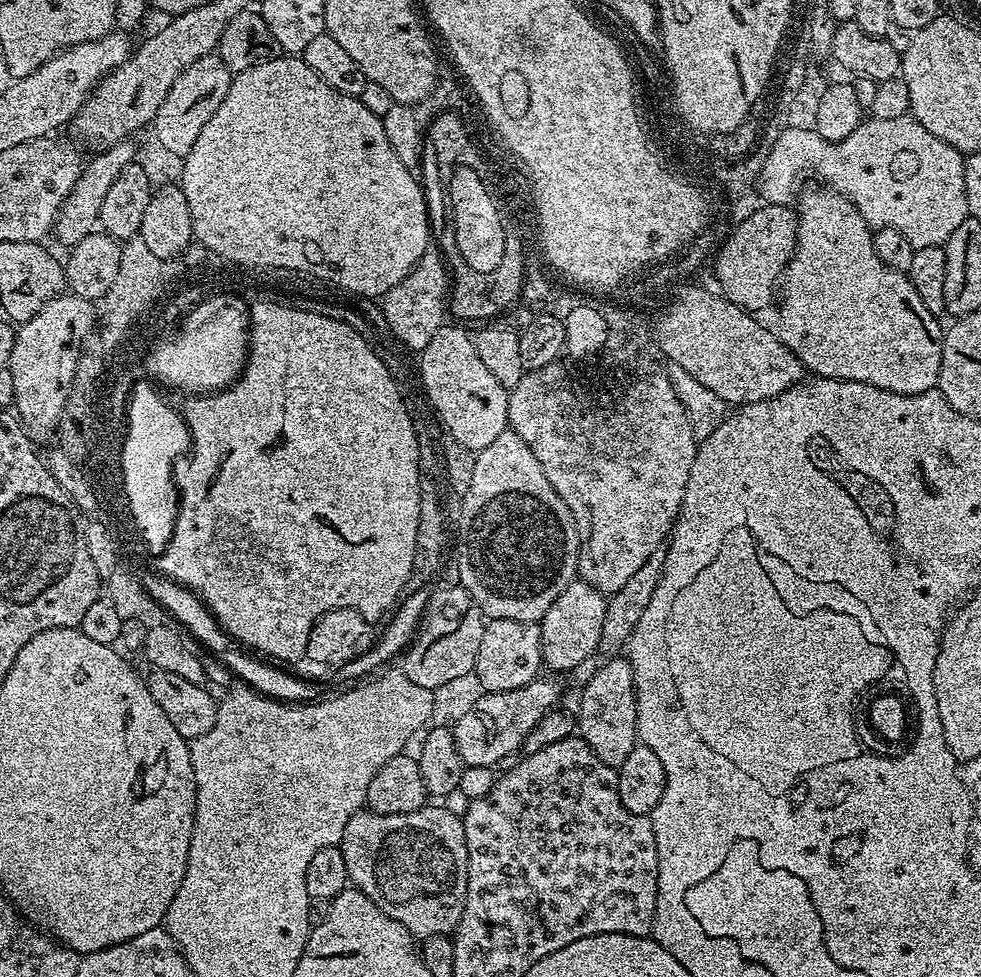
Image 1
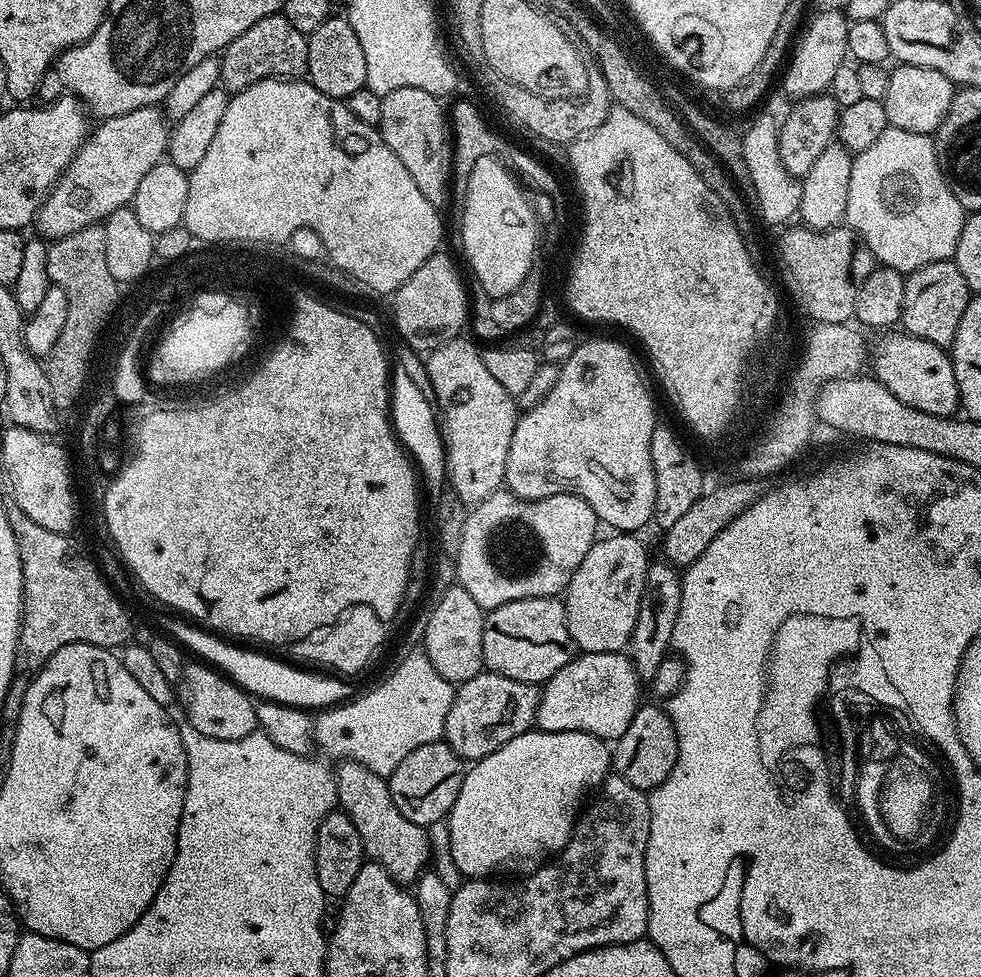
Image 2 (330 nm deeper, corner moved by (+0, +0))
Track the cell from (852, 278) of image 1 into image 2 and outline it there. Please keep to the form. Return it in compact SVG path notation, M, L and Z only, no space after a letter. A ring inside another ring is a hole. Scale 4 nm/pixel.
M903 330L896 331L888 334L893 336L886 337L877 346L876 357L871 357L870 368L872 364L876 371L873 372L875 379L884 384L894 398L902 398L906 406L914 406L914 410L935 416L955 417L960 408L960 391L954 378L951 355L945 349L934 346L934 342L909 336Z

